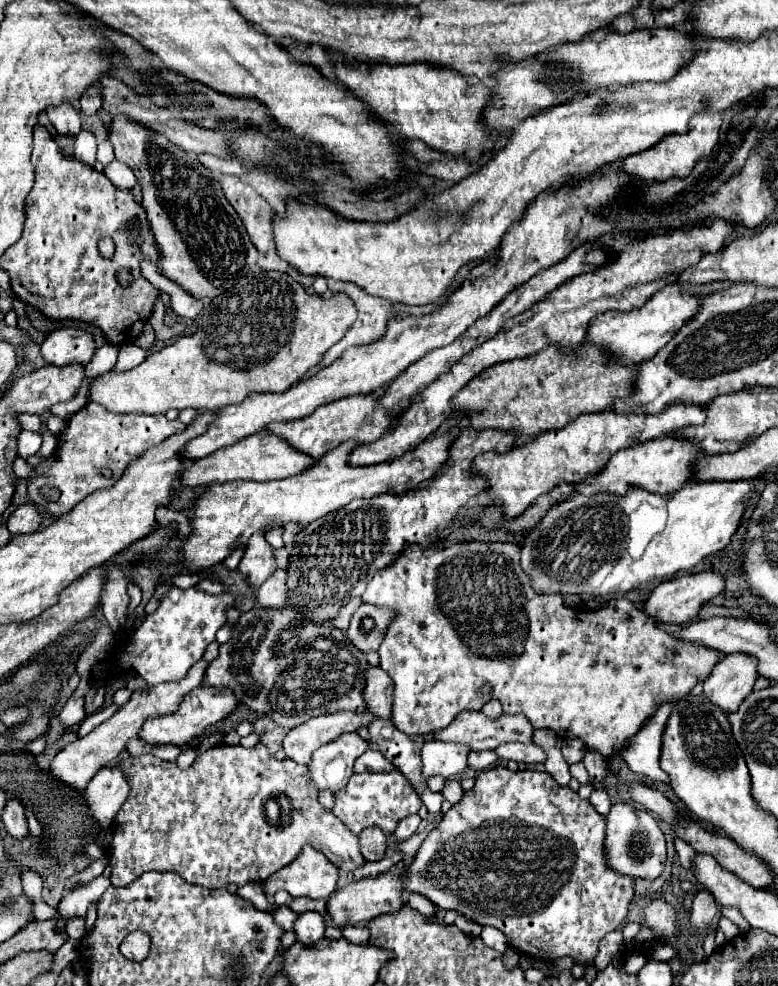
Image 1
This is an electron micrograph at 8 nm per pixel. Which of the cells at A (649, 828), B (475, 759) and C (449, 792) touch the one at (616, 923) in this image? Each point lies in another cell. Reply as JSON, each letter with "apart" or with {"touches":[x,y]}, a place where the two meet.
{"A":{"touches":[607,859]},"B":{"touches":[485,769]},"C":{"touches":[461,799]}}

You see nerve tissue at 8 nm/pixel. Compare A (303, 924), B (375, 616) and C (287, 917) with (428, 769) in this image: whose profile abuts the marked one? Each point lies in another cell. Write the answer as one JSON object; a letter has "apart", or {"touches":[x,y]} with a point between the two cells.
{"A":"apart","B":"apart","C":"apart"}

